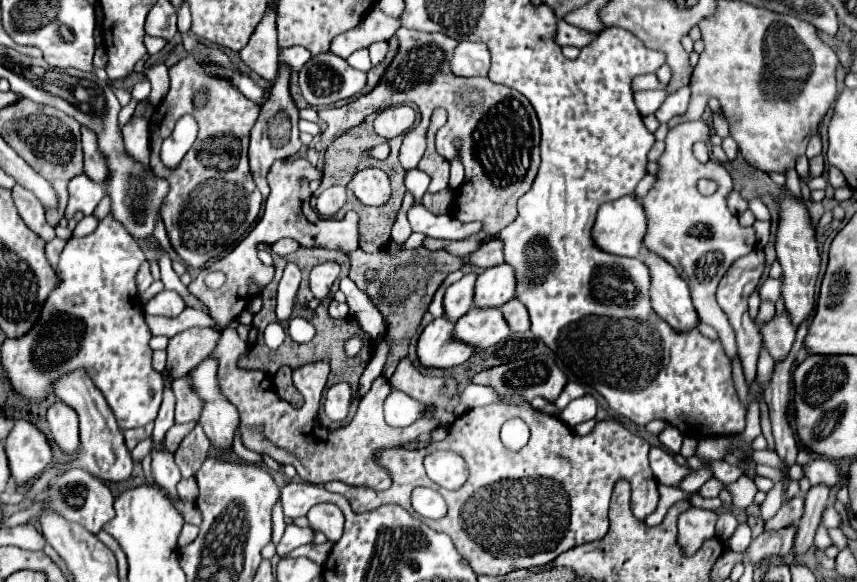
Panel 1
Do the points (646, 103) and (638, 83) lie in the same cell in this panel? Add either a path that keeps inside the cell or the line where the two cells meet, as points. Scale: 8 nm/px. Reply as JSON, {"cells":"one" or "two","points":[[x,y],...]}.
{"cells":"two","points":[[635,92],[656,89],[666,90]]}

